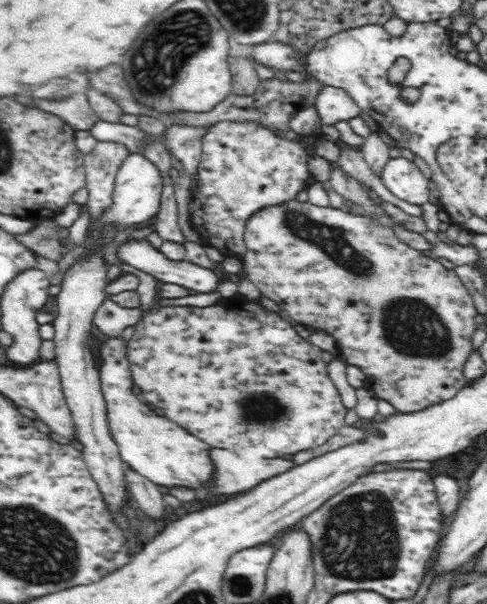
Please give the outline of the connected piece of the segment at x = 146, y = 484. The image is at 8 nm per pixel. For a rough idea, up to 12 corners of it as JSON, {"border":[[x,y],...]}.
{"border":[[127,469],[127,493],[139,509],[165,515],[163,489],[147,476]]}

